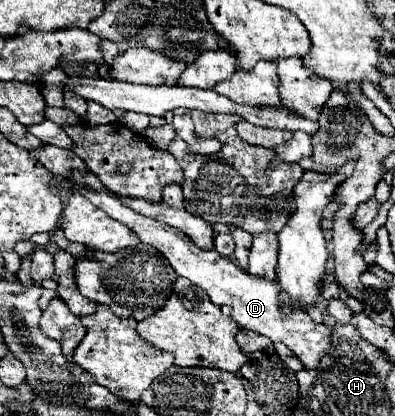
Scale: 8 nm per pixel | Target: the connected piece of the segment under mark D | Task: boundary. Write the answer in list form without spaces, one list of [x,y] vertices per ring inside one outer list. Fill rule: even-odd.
[[[75,171],[75,175],[69,177],[69,181],[73,181],[75,193],[81,193],[83,197],[87,197],[95,207],[103,209],[111,219],[125,223],[131,231],[137,233],[141,243],[151,245],[157,251],[161,251],[165,255],[165,259],[171,263],[171,267],[177,271],[177,275],[187,277],[197,287],[207,291],[209,299],[213,303],[231,305],[235,309],[235,323],[241,325],[243,329],[265,335],[273,343],[285,343],[301,359],[305,369],[313,369],[319,363],[319,359],[323,357],[323,353],[329,349],[331,329],[327,325],[323,325],[323,323],[315,325],[313,319],[305,311],[299,311],[299,309],[295,309],[291,315],[279,313],[279,299],[277,299],[279,289],[277,289],[275,281],[255,279],[247,271],[237,267],[231,259],[219,255],[217,251],[199,249],[191,239],[187,239],[187,235],[183,235],[183,231],[179,231],[175,227],[167,227],[151,217],[139,215],[137,211],[131,211],[131,207],[127,207],[121,201],[121,197],[117,197],[113,191],[107,191],[107,187],[103,187],[103,183],[99,183],[99,179],[95,179],[95,175],[91,175],[91,171],[87,171],[87,175],[79,175],[79,171]]]

